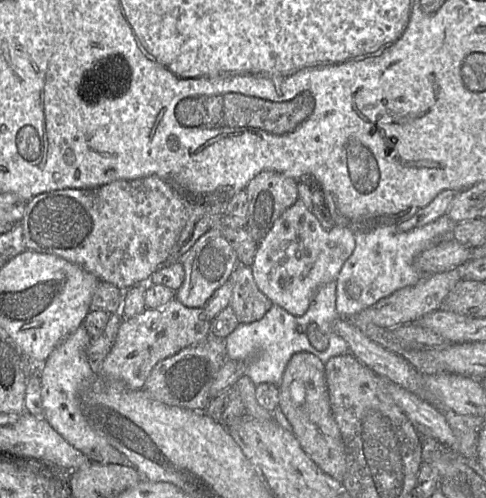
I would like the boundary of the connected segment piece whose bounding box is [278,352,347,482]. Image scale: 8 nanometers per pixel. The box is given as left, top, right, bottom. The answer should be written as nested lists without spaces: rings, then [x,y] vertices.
[[[311,353],[295,354],[286,366],[278,390],[278,407],[291,423],[304,452],[325,474],[342,482],[347,469],[347,454],[331,411],[324,363]]]

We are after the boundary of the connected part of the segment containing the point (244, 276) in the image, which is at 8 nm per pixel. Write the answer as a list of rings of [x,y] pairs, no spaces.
[[[237,264],[231,275],[234,286],[229,306],[239,323],[247,324],[262,319],[273,303],[259,290],[251,266]]]

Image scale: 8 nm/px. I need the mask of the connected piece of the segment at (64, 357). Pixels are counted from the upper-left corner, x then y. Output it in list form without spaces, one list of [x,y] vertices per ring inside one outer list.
[[[82,324],[56,346],[46,362],[39,367],[43,417],[90,461],[128,466],[130,463],[127,457],[88,424],[81,410],[81,394],[101,377],[87,357],[90,341],[91,338]]]

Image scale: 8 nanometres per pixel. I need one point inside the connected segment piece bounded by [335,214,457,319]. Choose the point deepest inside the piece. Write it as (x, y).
(382, 262)

